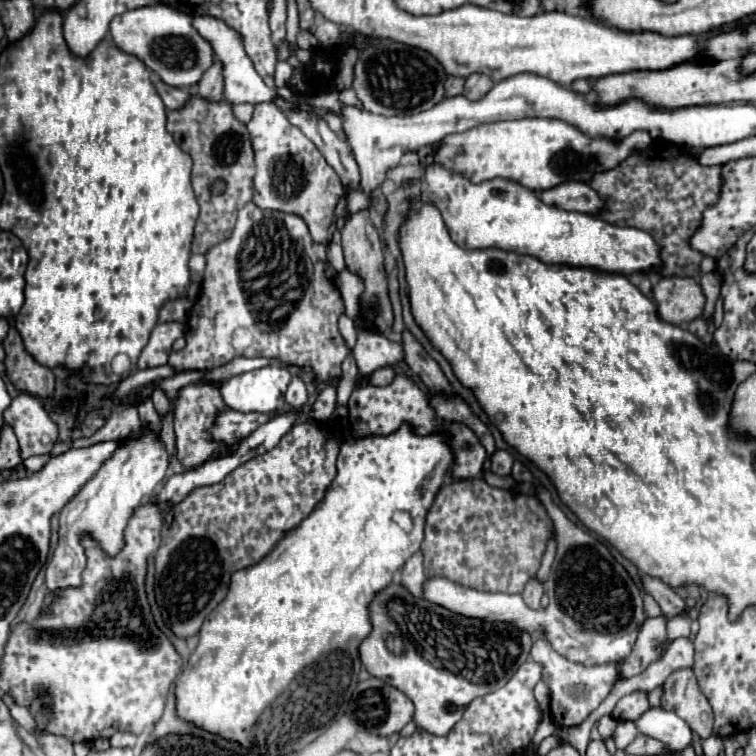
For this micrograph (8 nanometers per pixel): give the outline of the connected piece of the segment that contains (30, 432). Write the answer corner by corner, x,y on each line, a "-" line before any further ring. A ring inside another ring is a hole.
18,394
12,398
4,412
4,420
14,428
22,458
34,454
48,454
58,440
56,424
50,420
48,412
32,394

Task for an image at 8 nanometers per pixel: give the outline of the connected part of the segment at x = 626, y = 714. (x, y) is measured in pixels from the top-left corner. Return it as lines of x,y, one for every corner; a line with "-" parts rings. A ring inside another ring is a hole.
632,692
618,700
612,718
614,720
638,720
648,710
648,694
644,692

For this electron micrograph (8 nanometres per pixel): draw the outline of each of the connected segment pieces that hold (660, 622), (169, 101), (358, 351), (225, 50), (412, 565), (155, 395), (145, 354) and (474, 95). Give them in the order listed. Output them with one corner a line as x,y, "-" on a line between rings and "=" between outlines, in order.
646,618
644,626
640,628
636,646
632,654
622,664
624,676
636,676
640,674
650,662
658,660
662,656
660,644
666,640
666,618
=
156,82
156,92
160,94
160,98
164,100
168,110
178,110
192,96
188,88
174,88
174,86
168,86
164,82
=
358,328
358,342
352,350
360,376
368,378
374,370
390,366
402,360
402,346
388,340
384,332
370,332
370,328
=
196,16
192,20
194,28
210,42
214,44
214,54
216,58
222,62
222,76
224,76
224,98
230,102
230,104
260,104
260,102
274,102
276,98
280,100
286,100
288,104
294,104
298,106
298,98
294,96
294,92
284,86
284,88
270,88
264,84
264,80
258,76
258,72
254,70
254,64
252,60
248,58
244,46
242,46
242,38
238,36
238,32
234,32
226,22
214,18
214,16
=
414,554
402,568
402,586
412,594
422,598
422,586
424,586
424,566
422,566
422,554
=
154,388
152,394
150,394
150,400
154,402
154,408
156,408
156,412
158,412
160,416
166,414
166,412
172,408
172,404
170,404
168,396
162,392
162,388
=
182,322
156,324
146,348
142,350
142,354
138,358
138,368
144,370
144,368
154,368
154,366
166,364
168,356
172,352
172,344
180,336
184,336
184,324
=
470,74
470,76
466,78
464,96
466,96
468,100
480,100
492,86
494,86
494,82
492,82
486,74

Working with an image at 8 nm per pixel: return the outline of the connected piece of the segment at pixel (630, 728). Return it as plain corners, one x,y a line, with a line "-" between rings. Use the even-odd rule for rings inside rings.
618,722
618,728
614,732
614,740
620,750
624,750
636,736
638,736
638,728
634,722

